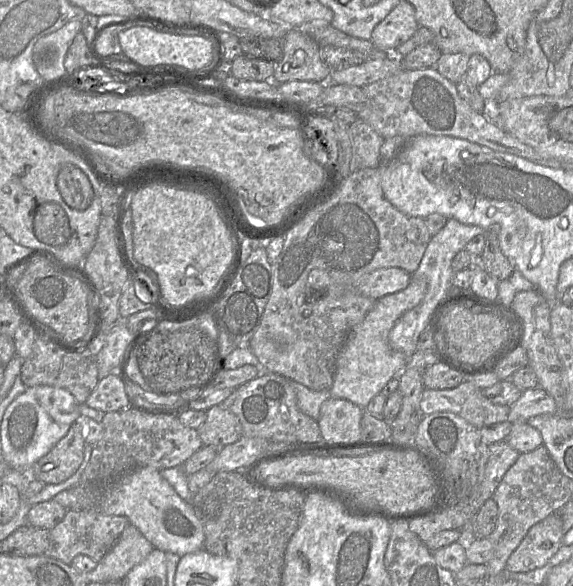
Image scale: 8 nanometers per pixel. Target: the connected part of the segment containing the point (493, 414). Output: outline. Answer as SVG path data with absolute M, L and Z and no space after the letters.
M463 381L452 389L424 388L420 406L425 415L452 412L479 429L507 421L510 410L510 406L490 401L482 389L470 381Z

